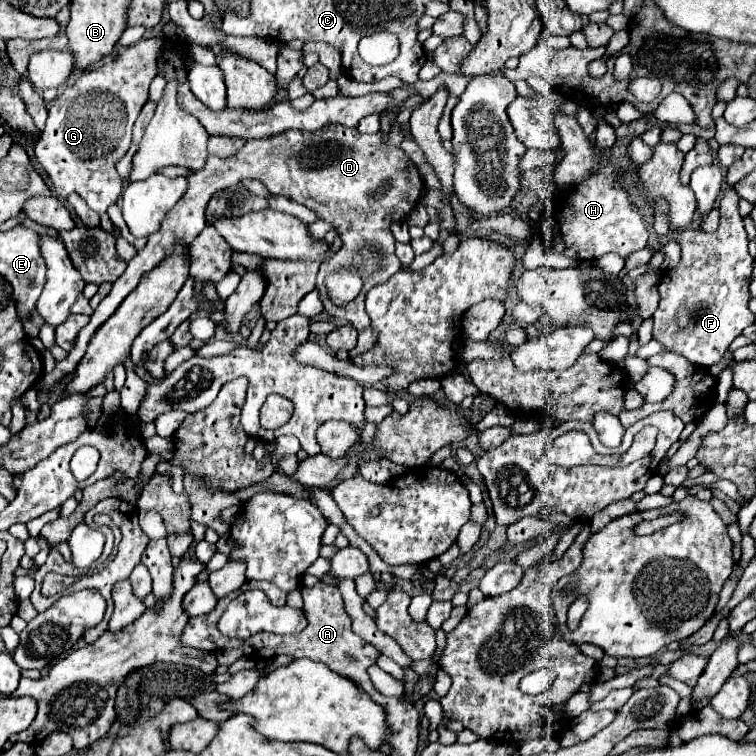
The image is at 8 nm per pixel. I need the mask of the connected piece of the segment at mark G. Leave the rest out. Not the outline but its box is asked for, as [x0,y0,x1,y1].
[34,37,160,215]

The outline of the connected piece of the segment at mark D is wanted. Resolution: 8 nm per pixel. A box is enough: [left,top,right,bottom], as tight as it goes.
[42,124,424,391]

